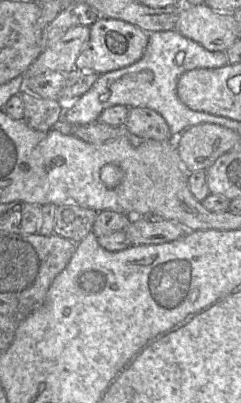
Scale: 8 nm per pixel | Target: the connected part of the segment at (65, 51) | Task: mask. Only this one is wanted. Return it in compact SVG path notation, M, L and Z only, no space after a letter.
M89 26L71 27L54 45L40 53L24 73L24 78L29 79L53 71L64 74L71 72L89 37Z

